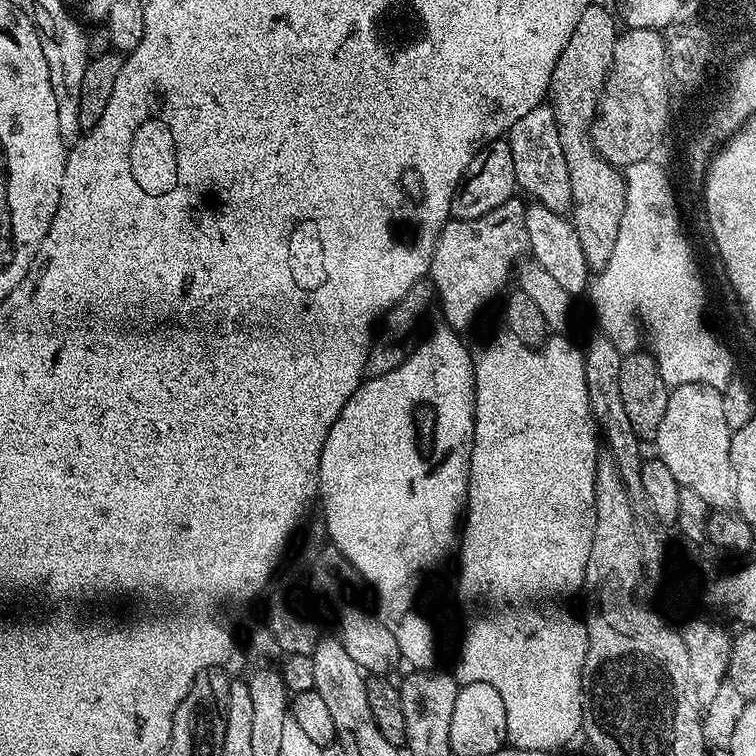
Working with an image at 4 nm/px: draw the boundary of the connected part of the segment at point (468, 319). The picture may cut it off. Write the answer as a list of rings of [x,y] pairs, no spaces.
[[[507,200],[502,206],[490,210],[490,214],[482,214],[482,218],[449,218],[442,226],[432,248],[428,276],[438,308],[440,304],[444,311],[443,323],[449,328],[461,330],[470,327],[479,318],[480,311],[500,291],[503,293],[509,287],[508,280],[510,284],[514,269],[529,255],[524,217],[526,208],[518,200]]]

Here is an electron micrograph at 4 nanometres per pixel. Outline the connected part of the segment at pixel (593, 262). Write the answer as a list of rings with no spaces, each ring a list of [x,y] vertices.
[[[594,2],[582,10],[582,18],[578,18],[578,26],[574,26],[574,34],[570,34],[570,42],[562,46],[562,54],[558,54],[558,62],[554,62],[554,74],[548,83],[550,107],[556,116],[570,174],[572,229],[578,234],[584,263],[589,269],[594,268],[592,270],[601,270],[608,265],[624,209],[623,175],[596,155],[590,135],[592,121],[596,118],[596,107],[604,94],[604,83],[612,65],[618,35],[616,22],[618,26],[617,17],[612,12],[608,13],[600,2]]]

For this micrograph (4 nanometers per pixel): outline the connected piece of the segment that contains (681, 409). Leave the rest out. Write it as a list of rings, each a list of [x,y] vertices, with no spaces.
[[[698,383],[678,385],[669,391],[666,412],[654,437],[655,455],[666,462],[681,488],[694,490],[716,510],[731,509],[736,499],[730,466],[731,441],[732,432],[722,415],[720,390]]]

